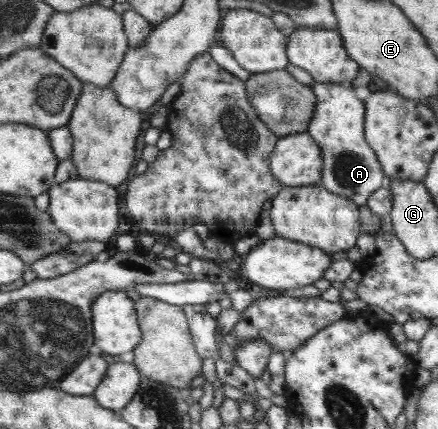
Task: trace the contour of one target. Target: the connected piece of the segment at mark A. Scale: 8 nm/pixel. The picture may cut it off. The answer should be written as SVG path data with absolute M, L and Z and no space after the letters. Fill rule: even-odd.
M315 83L311 87L317 96L317 106L308 133L322 144L326 152L326 172L320 184L330 192L345 196L359 207L369 202L369 196L380 190L387 182L376 153L364 140L364 104L354 96L350 88L340 83Z

